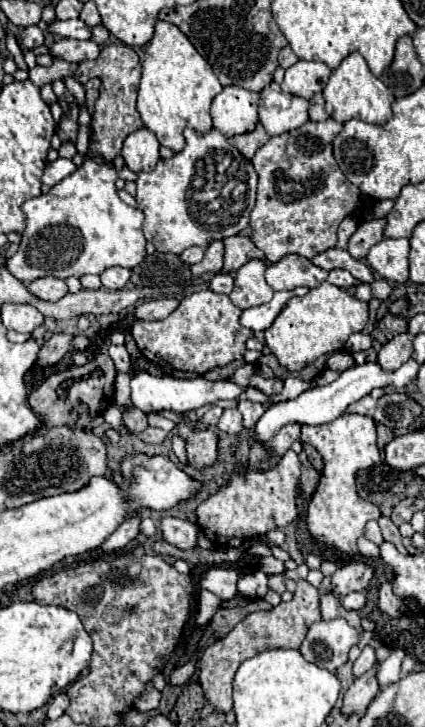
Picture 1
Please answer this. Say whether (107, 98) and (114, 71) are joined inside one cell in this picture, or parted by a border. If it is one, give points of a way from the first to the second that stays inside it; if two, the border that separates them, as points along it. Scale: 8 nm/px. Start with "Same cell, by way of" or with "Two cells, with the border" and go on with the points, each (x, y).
Same cell, by way of (108, 85)

